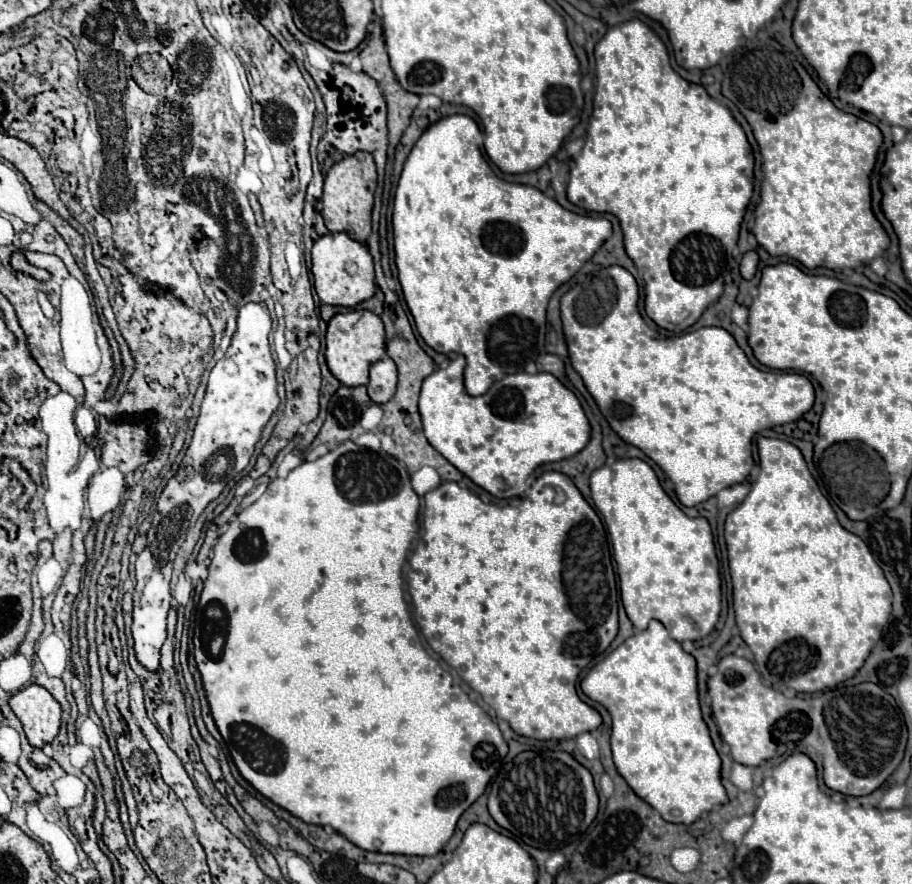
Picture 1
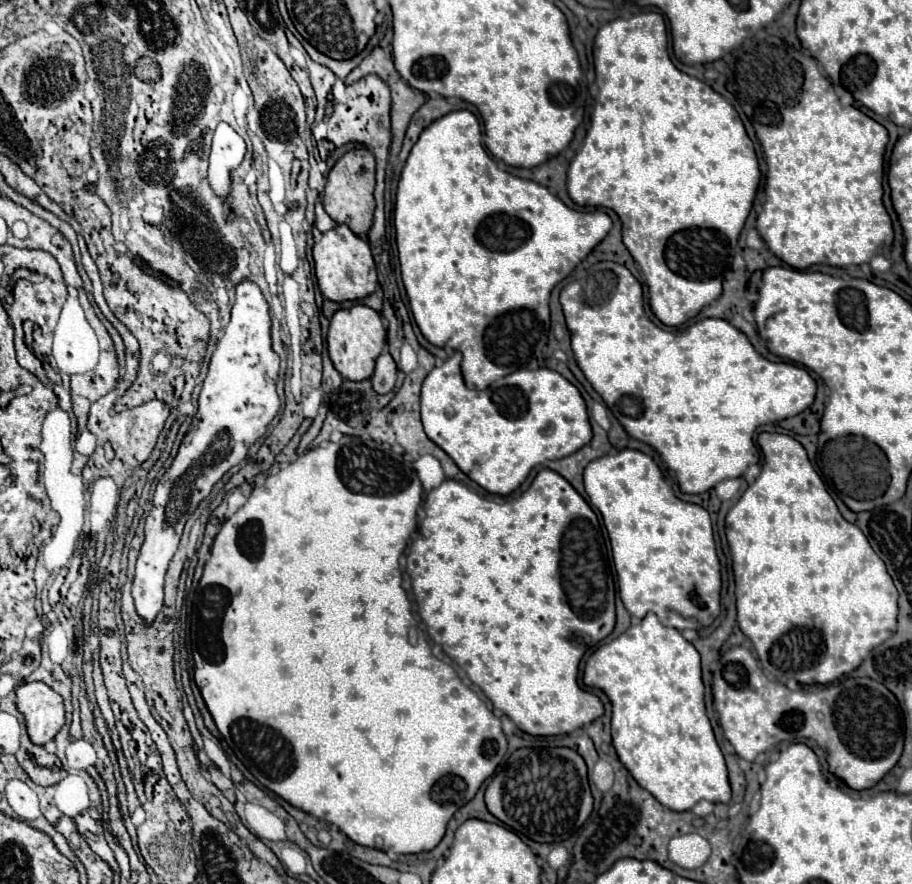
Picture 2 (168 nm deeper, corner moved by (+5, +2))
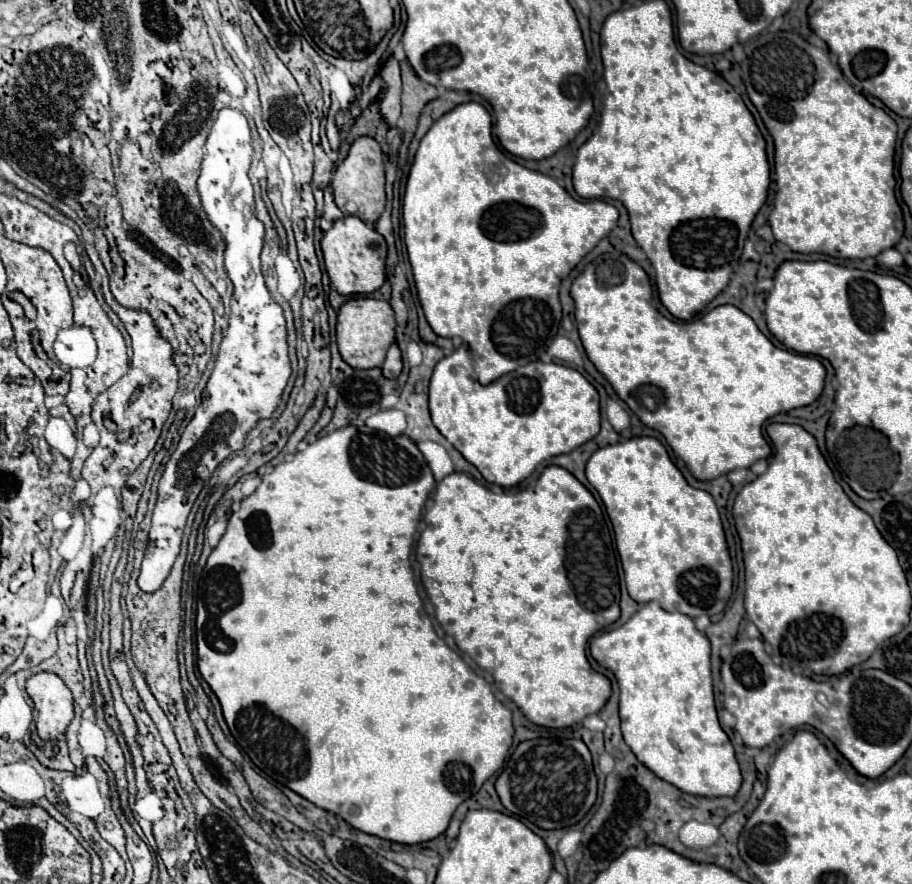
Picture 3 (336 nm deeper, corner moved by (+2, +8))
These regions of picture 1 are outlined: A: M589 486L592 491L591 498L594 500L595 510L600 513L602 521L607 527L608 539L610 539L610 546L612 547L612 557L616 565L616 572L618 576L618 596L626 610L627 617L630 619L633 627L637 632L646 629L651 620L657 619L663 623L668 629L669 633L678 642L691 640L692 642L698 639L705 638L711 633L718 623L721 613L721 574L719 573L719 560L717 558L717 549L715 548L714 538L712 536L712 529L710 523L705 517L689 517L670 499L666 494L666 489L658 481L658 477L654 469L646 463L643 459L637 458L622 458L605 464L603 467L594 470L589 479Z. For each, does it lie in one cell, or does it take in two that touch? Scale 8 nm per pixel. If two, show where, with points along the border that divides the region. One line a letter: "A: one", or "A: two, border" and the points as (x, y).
A: one

